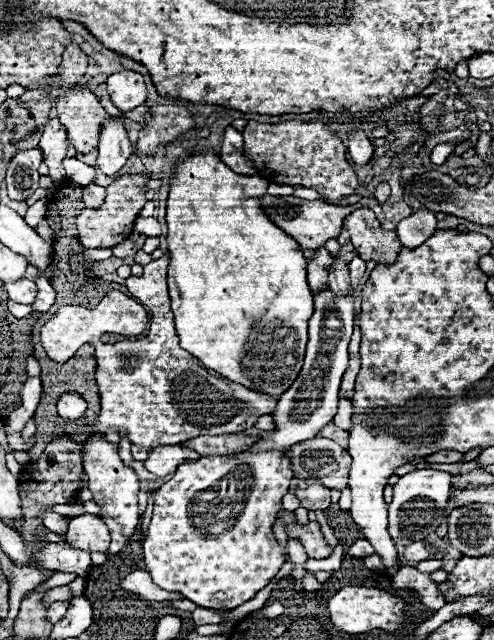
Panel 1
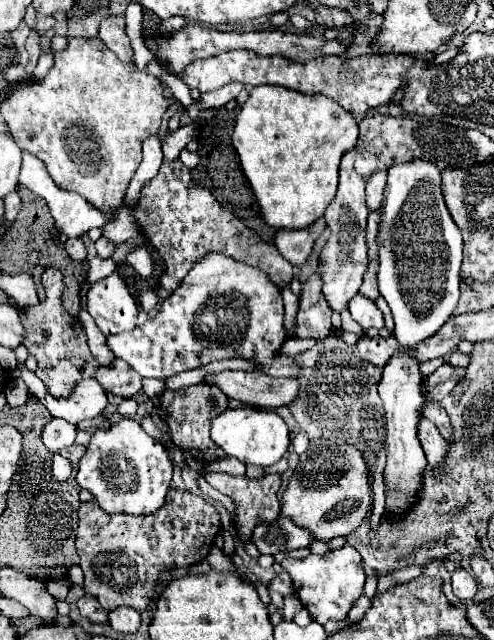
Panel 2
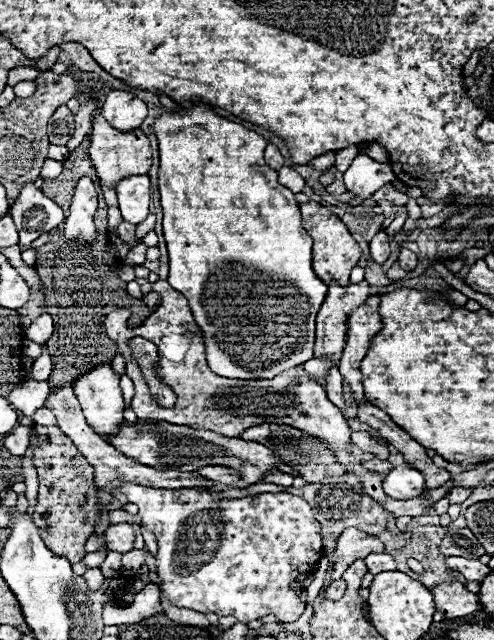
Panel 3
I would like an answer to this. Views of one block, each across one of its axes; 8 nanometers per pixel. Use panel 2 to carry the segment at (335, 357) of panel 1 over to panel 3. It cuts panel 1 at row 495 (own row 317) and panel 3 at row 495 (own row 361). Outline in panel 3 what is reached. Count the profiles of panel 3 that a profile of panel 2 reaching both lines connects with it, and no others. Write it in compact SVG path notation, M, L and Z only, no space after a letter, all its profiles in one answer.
M120 484L118 490L126 494L128 502L136 504L140 508L140 518L142 518L142 528L154 532L156 542L158 542L158 578L162 582L162 592L170 598L172 604L178 608L190 608L196 612L216 612L218 616L236 616L238 622L250 622L258 620L266 614L276 614L280 622L294 622L302 612L304 612L304 602L292 592L290 584L292 582L302 582L312 570L316 568L318 560L322 558L322 540L318 532L316 518L312 516L312 510L306 500L294 494L256 494L256 496L244 496L244 498L214 498L212 490L194 490L194 488L178 488L178 490L166 490L166 488L150 488L150 486L140 486L140 484Z

